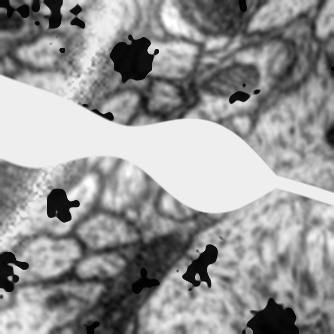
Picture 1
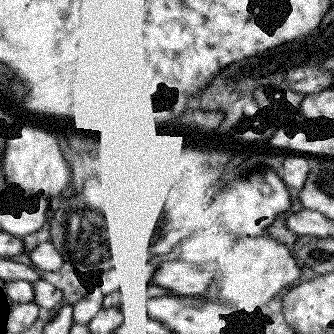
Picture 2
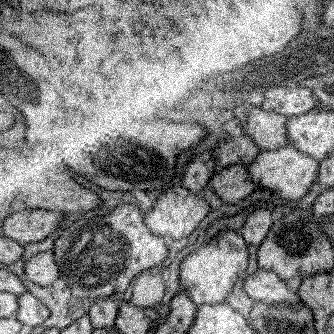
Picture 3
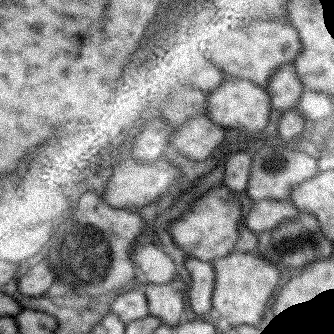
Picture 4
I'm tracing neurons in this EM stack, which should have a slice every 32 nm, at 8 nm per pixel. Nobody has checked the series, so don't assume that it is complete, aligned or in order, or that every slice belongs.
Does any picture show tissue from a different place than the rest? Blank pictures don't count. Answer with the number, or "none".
none

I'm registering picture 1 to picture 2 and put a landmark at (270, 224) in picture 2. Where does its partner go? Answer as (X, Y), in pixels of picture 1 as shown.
(72, 30)

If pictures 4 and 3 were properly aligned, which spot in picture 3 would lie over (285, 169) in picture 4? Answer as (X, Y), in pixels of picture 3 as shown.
(305, 251)

